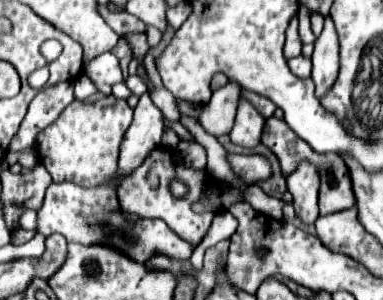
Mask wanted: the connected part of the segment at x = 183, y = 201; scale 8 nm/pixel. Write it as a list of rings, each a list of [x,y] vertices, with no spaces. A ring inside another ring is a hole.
[[[159,146],[155,148],[147,160],[143,162],[143,166],[139,166],[129,178],[119,182],[117,188],[117,196],[119,196],[119,204],[125,212],[135,212],[143,218],[161,218],[167,222],[169,228],[173,228],[183,240],[187,240],[189,244],[199,244],[203,240],[203,236],[207,234],[211,220],[213,220],[213,212],[205,212],[203,216],[197,216],[191,210],[193,200],[201,198],[201,188],[205,188],[205,172],[189,172],[185,168],[181,168],[181,164],[175,166],[173,160],[173,152],[169,152],[167,148]],[[171,180],[181,180],[187,186],[187,194],[183,198],[177,198],[171,194]]]

